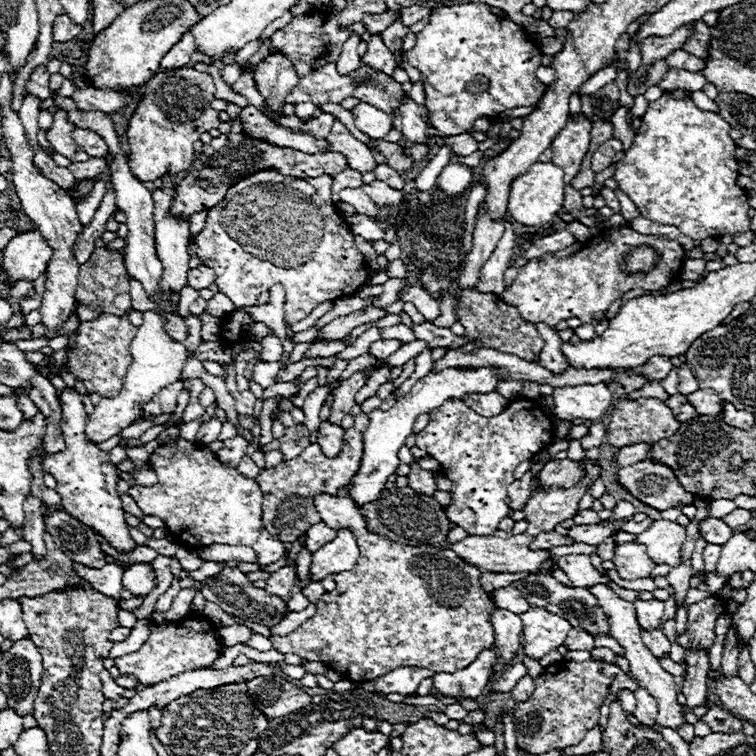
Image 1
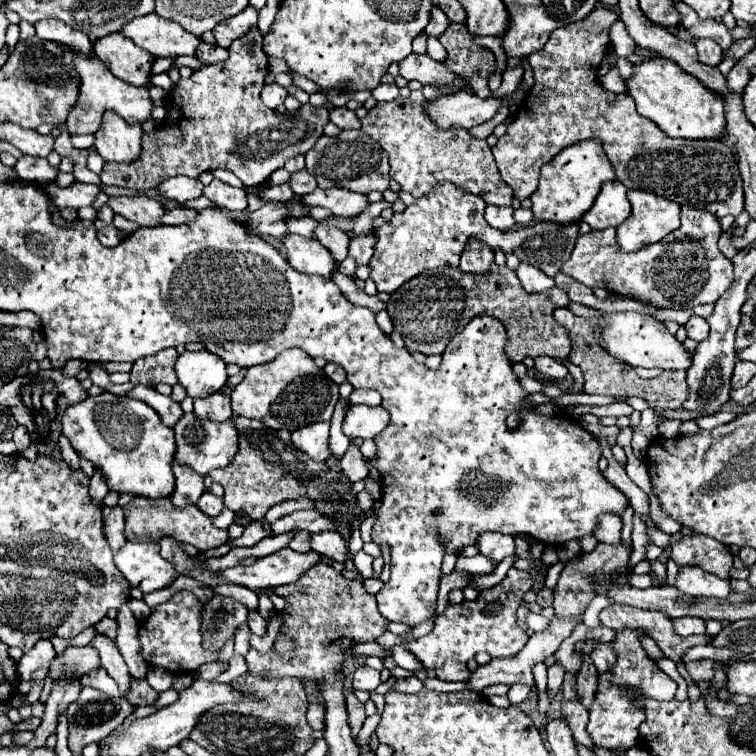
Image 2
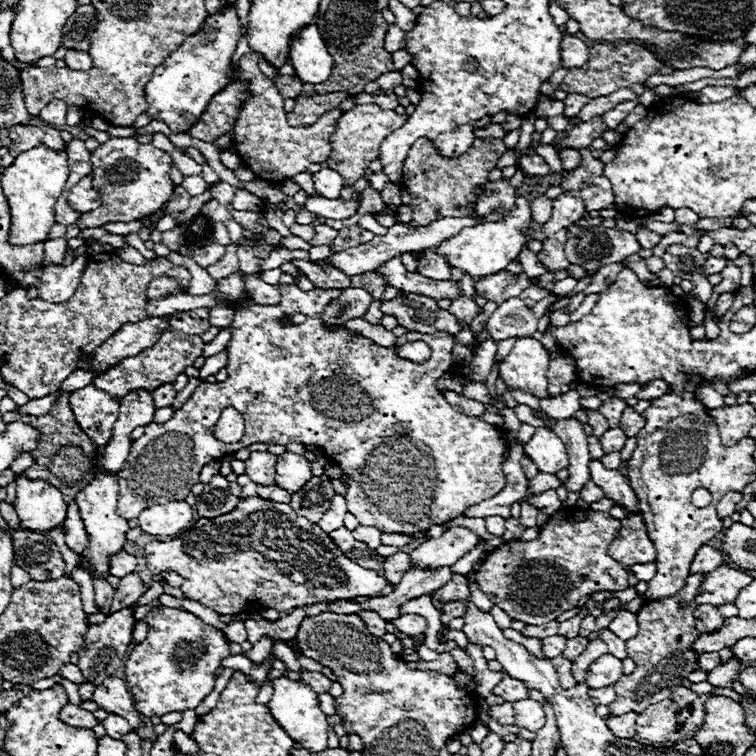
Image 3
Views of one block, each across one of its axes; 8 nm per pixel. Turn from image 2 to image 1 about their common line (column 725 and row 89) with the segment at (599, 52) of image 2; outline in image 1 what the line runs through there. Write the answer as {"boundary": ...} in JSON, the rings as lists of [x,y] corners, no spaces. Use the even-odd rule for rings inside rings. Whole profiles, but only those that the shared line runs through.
{"boundary":[[[194,68],[160,70],[144,84],[142,100],[138,102],[138,108],[134,110],[126,130],[130,168],[138,180],[158,180],[168,172],[168,166],[172,168],[172,174],[190,168],[194,162],[192,144],[200,140],[202,132],[208,132],[220,124],[218,112],[210,106],[214,92],[216,86],[212,76]]]}

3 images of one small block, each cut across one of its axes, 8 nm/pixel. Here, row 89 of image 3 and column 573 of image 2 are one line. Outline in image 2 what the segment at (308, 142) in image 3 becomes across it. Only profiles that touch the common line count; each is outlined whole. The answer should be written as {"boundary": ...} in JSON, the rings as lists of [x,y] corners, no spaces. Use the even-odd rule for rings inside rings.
{"boundary":[[[684,206],[680,216],[682,224],[670,236],[632,254],[618,252],[616,228],[590,230],[578,236],[570,260],[562,264],[562,272],[590,288],[600,286],[608,292],[630,294],[658,308],[690,310],[698,304],[714,304],[734,282],[732,262],[718,250],[718,238],[722,234],[720,222],[714,214],[690,206]]]}

